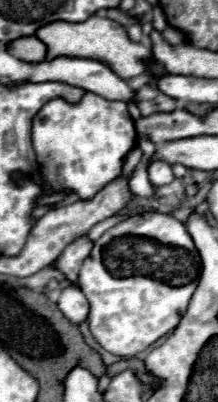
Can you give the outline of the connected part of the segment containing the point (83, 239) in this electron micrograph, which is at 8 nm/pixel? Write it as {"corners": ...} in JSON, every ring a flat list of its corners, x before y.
{"corners":[[82,234,80,238,74,238,74,240,62,250,62,254,52,262,52,266,54,266,56,270,60,270,70,284,76,284,76,282,78,282,80,266,82,266,82,262,86,260,86,256,90,254,92,246,94,246,94,242,88,238,88,234]]}

